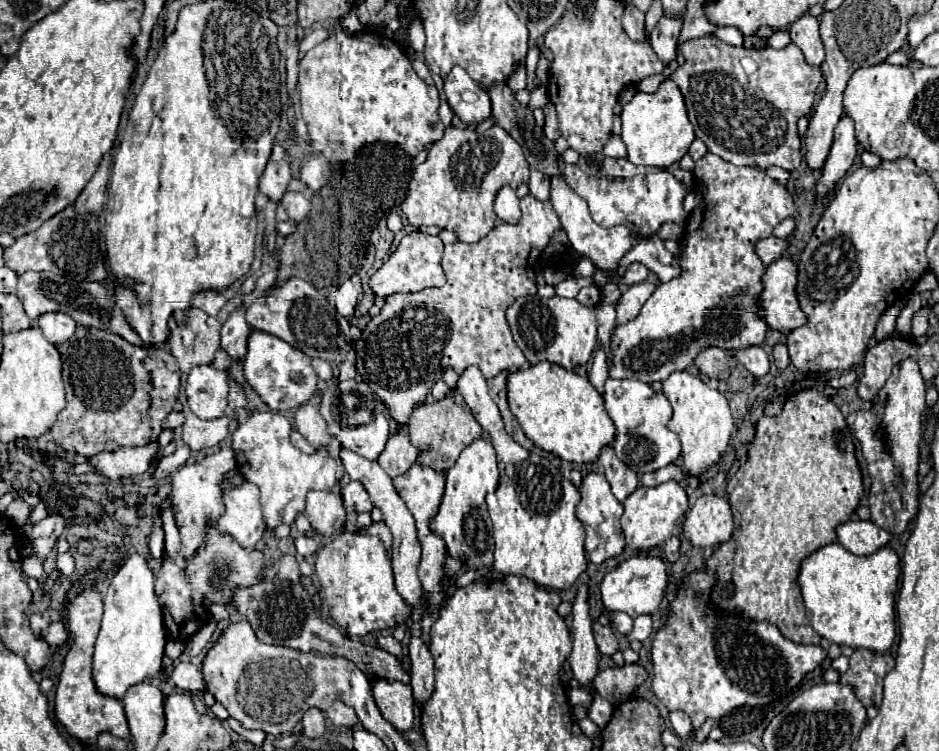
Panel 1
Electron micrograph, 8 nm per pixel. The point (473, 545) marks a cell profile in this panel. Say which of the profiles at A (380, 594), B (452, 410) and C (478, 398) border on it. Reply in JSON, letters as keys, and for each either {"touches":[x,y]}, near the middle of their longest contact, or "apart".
{"A":"apart","B":{"touches":[461,451]},"C":{"touches":[486,503]}}

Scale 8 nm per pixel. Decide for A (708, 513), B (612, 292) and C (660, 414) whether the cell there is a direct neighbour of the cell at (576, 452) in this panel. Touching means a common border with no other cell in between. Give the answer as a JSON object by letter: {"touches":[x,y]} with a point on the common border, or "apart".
{"A":"apart","B":"apart","C":{"touches":[610,418]}}

